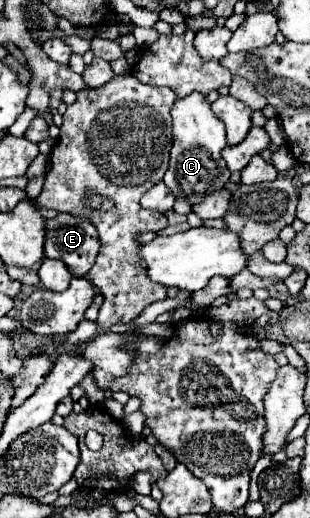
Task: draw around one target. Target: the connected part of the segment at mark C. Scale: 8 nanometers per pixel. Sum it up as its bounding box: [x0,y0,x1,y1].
[164,92,230,204]

